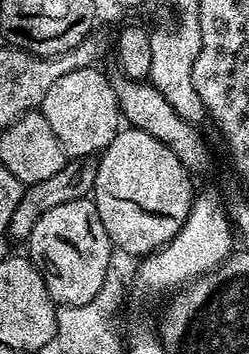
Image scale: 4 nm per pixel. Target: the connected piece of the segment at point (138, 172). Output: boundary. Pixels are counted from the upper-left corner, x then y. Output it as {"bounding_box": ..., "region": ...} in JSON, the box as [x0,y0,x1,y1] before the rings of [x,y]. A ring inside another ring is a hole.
{"bounding_box":[91,128,195,256],"region":[[[122,128],[97,158],[97,175],[91,195],[99,220],[103,220],[103,228],[107,228],[107,236],[114,247],[120,253],[122,250],[125,254],[144,256],[166,246],[175,232],[186,226],[185,221],[193,207],[195,189],[189,178],[192,178],[191,171],[179,160],[179,156],[175,156],[175,152],[171,152],[171,148],[167,148],[167,144],[155,140],[155,136],[147,136],[147,132],[142,130]]]}

